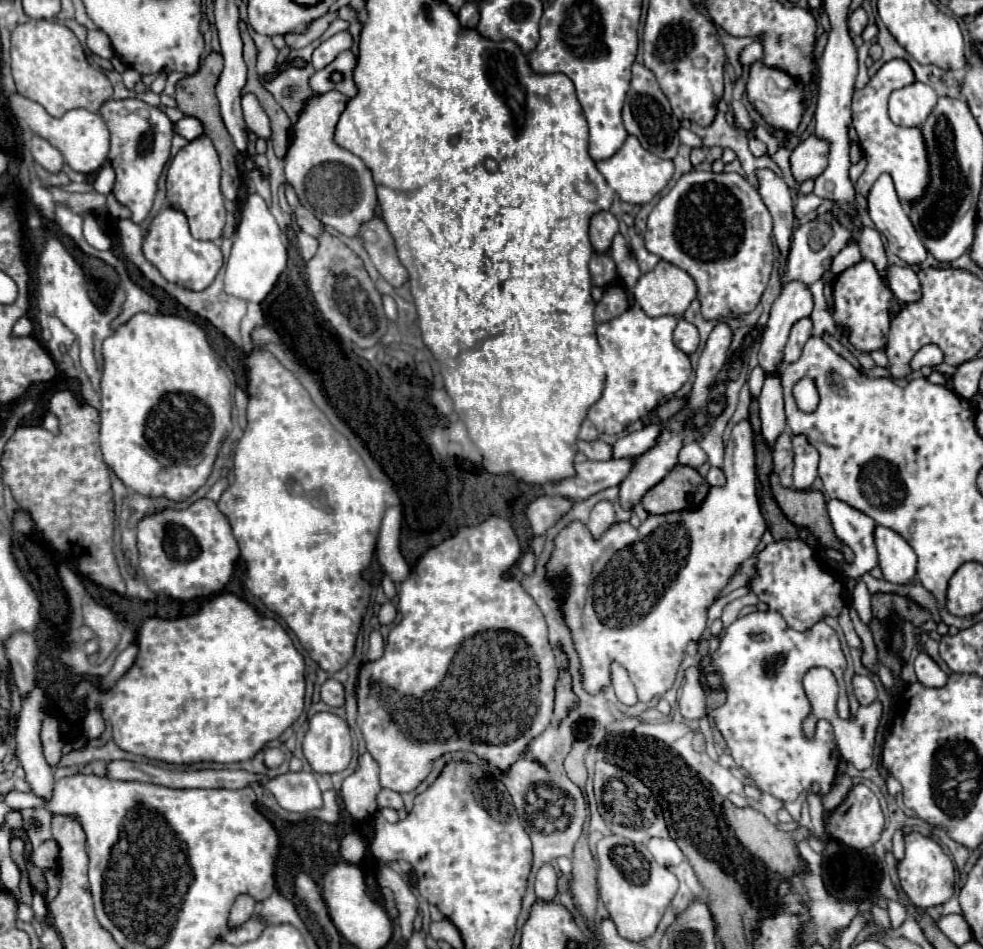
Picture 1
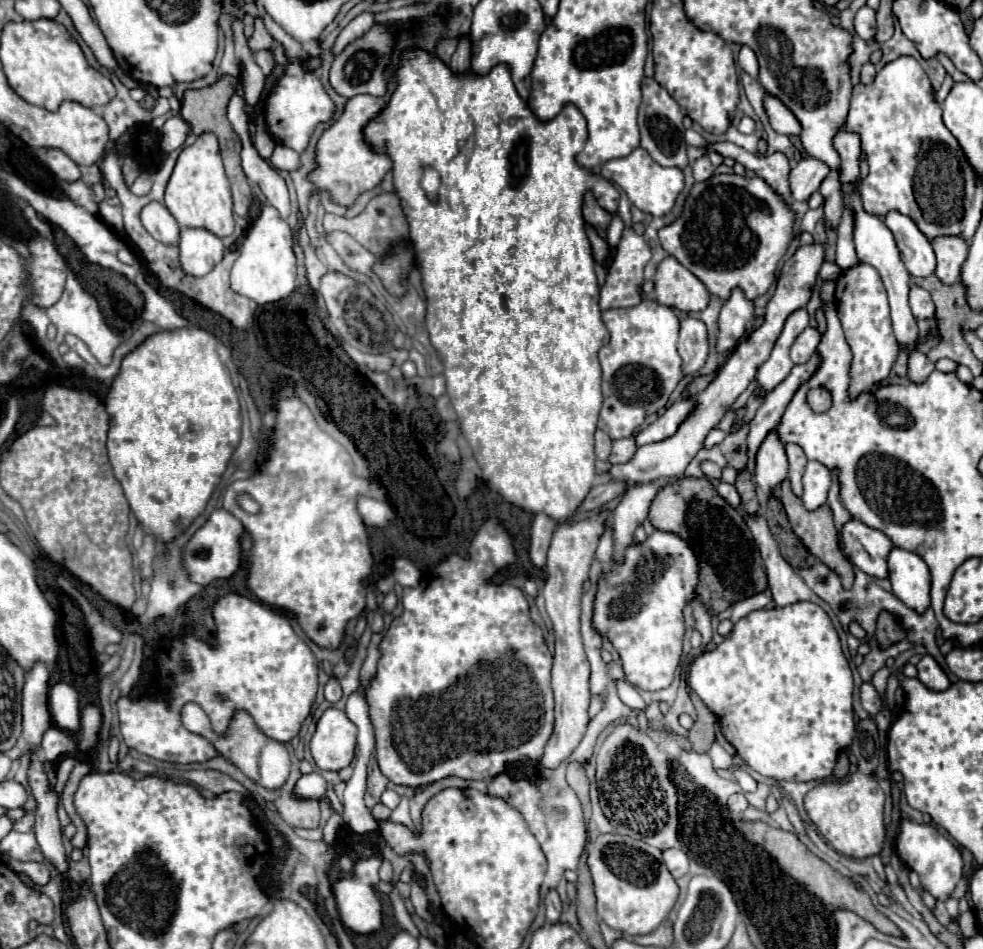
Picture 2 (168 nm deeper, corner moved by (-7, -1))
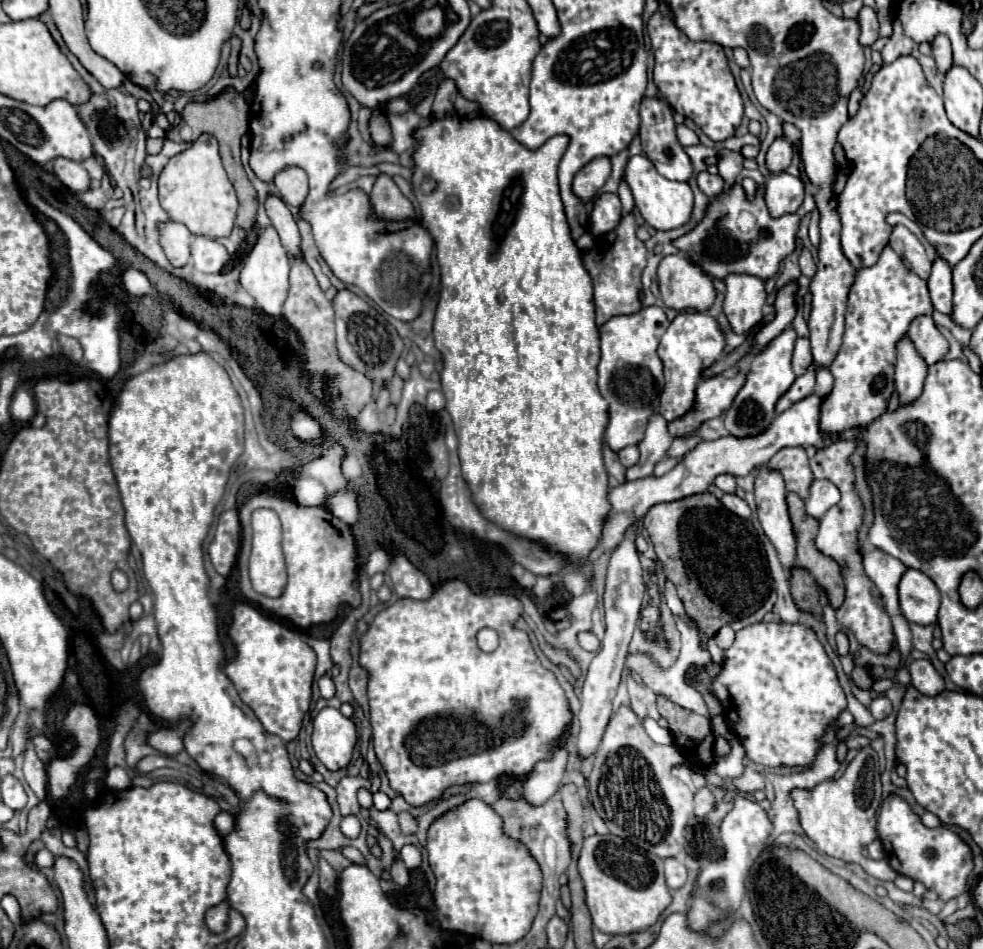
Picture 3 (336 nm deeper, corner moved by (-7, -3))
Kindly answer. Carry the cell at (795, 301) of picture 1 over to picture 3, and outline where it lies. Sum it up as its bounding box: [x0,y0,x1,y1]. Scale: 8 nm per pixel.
[724,328,796,436]

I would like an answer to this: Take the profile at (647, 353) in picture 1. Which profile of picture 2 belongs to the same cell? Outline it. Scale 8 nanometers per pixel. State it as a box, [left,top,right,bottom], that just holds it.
[598,300,682,440]

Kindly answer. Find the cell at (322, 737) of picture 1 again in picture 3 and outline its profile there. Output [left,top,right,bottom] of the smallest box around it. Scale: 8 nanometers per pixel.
[312,708,356,770]

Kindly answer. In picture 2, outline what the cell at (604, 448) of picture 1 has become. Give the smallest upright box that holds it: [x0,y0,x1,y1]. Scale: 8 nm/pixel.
[610,436,636,464]

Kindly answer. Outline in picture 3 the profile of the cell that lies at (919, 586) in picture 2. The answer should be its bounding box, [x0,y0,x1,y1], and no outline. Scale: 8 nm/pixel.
[898,568,940,624]

